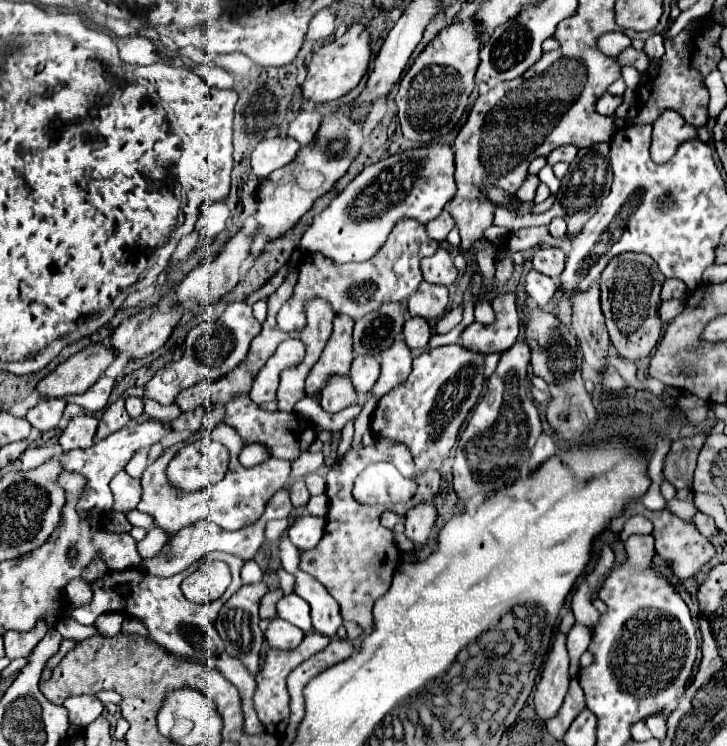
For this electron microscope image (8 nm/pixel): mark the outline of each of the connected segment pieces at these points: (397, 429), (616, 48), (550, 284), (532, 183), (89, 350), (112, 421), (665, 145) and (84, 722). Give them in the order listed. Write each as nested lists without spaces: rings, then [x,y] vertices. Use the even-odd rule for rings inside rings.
[[[459,344],[425,350],[423,354],[413,358],[413,370],[409,378],[381,398],[371,418],[373,434],[375,438],[391,438],[395,442],[407,444],[411,454],[415,456],[417,470],[439,470],[451,446],[455,444],[459,428],[465,422],[471,406],[475,406],[475,402],[479,400],[481,388],[483,388],[483,356],[481,354],[463,350],[463,346]]]
[[[607,32],[597,40],[597,48],[611,58],[615,58],[627,46],[631,46],[631,40],[623,32]]]
[[[529,270],[527,280],[525,280],[525,290],[527,290],[527,296],[539,308],[545,308],[551,302],[553,294],[557,290],[557,284],[555,284],[553,278],[549,278],[549,276],[545,276],[545,274],[537,272],[537,270]]]
[[[527,176],[515,196],[521,202],[532,202],[535,197],[537,184],[539,184],[537,176]]]
[[[95,342],[81,352],[73,354],[69,360],[59,364],[49,376],[45,376],[37,390],[45,398],[63,398],[67,394],[83,394],[93,382],[101,378],[105,368],[117,358],[117,350]]]
[[[119,396],[113,404],[109,404],[103,412],[103,418],[97,428],[97,438],[107,438],[109,434],[125,428],[131,422],[131,416],[125,412],[125,396]]]
[[[665,110],[663,116],[653,122],[651,158],[655,162],[669,162],[669,158],[675,156],[677,148],[691,138],[697,138],[697,130],[693,126],[687,126],[679,114],[673,114],[673,110]]]
[[[71,696],[63,702],[69,710],[69,720],[73,726],[89,726],[103,712],[103,704],[95,696]]]

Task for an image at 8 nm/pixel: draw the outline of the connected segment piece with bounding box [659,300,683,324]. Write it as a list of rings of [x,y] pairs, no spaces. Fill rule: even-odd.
[[[667,300],[667,302],[663,302],[663,304],[661,304],[661,310],[659,310],[663,322],[665,322],[665,324],[671,322],[671,318],[675,318],[675,314],[679,314],[681,308],[683,308],[683,306],[677,304],[675,300]]]

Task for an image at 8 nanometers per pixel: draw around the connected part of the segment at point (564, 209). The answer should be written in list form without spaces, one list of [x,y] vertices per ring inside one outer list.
[[[595,144],[591,148],[581,148],[579,154],[575,156],[575,160],[569,164],[567,174],[561,180],[561,188],[557,192],[555,204],[543,214],[531,214],[533,224],[543,226],[543,224],[551,222],[553,216],[561,216],[561,218],[565,218],[565,222],[569,226],[569,234],[573,234],[585,226],[585,222],[591,218],[591,214],[595,214],[595,206],[599,206],[599,198],[603,198],[603,194],[607,194],[609,186],[611,186],[609,144]]]

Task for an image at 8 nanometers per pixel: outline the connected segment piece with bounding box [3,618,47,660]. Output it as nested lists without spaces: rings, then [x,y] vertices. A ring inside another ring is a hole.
[[[39,618],[39,622],[31,630],[27,630],[27,632],[15,632],[15,630],[5,632],[3,640],[5,640],[7,658],[15,660],[15,658],[29,656],[33,646],[45,636],[45,632],[47,632],[47,622],[43,618]]]

